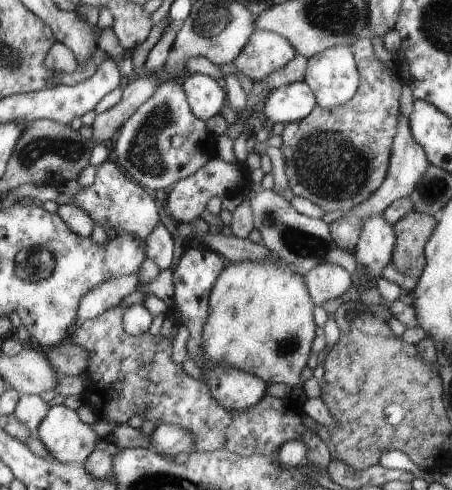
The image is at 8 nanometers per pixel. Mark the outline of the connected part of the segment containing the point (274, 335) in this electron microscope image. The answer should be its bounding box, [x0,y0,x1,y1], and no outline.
[201,260,315,388]

